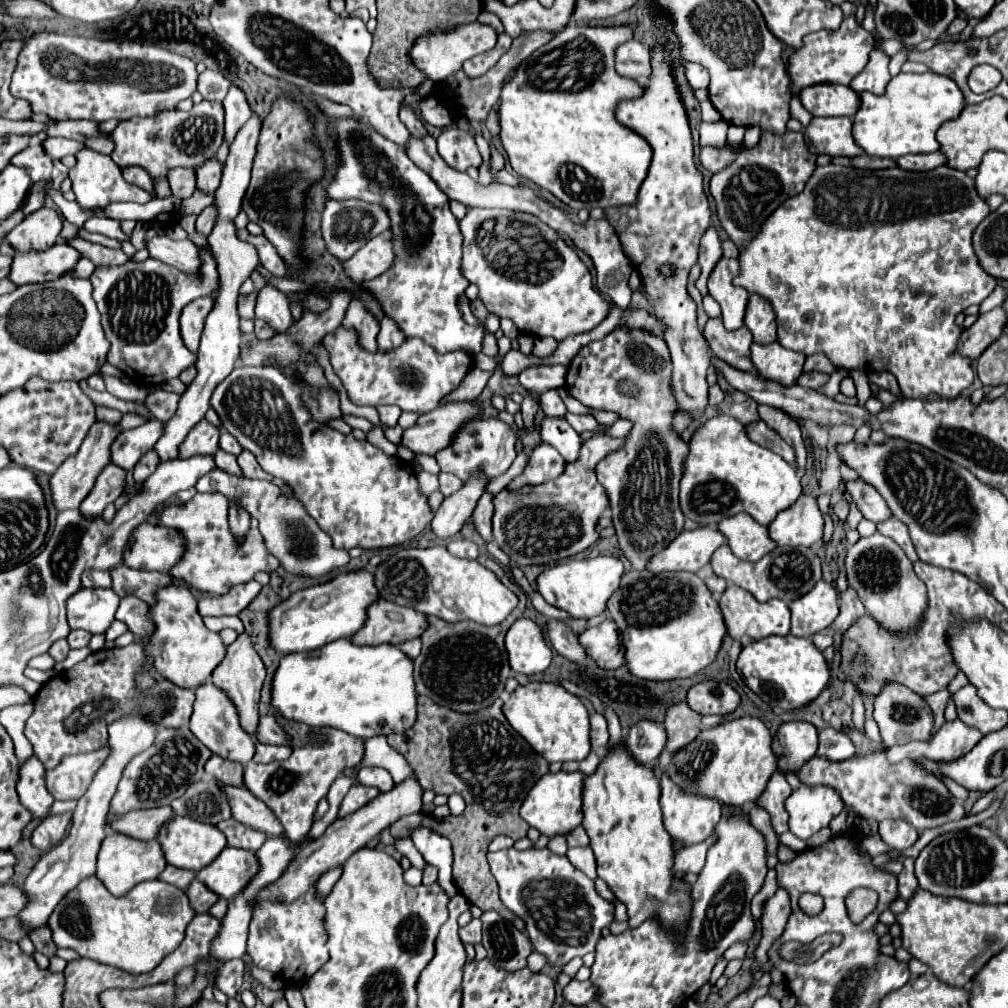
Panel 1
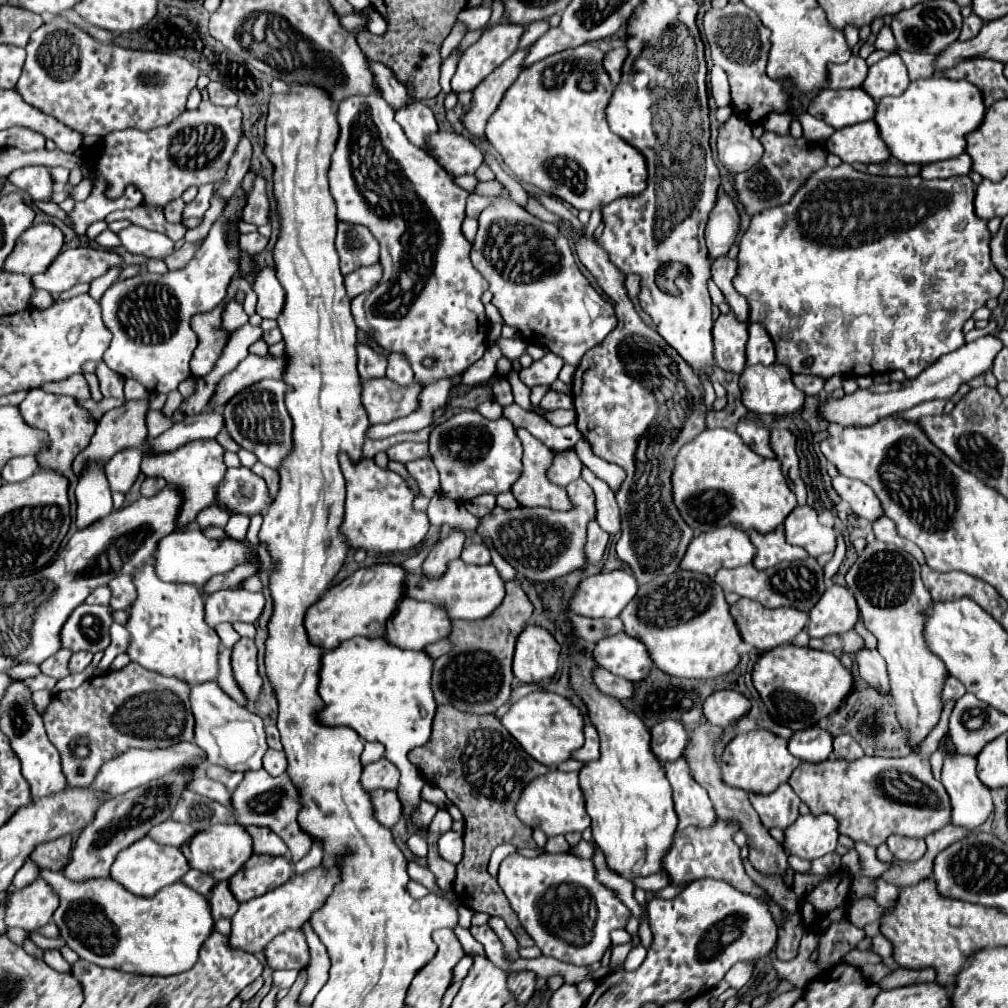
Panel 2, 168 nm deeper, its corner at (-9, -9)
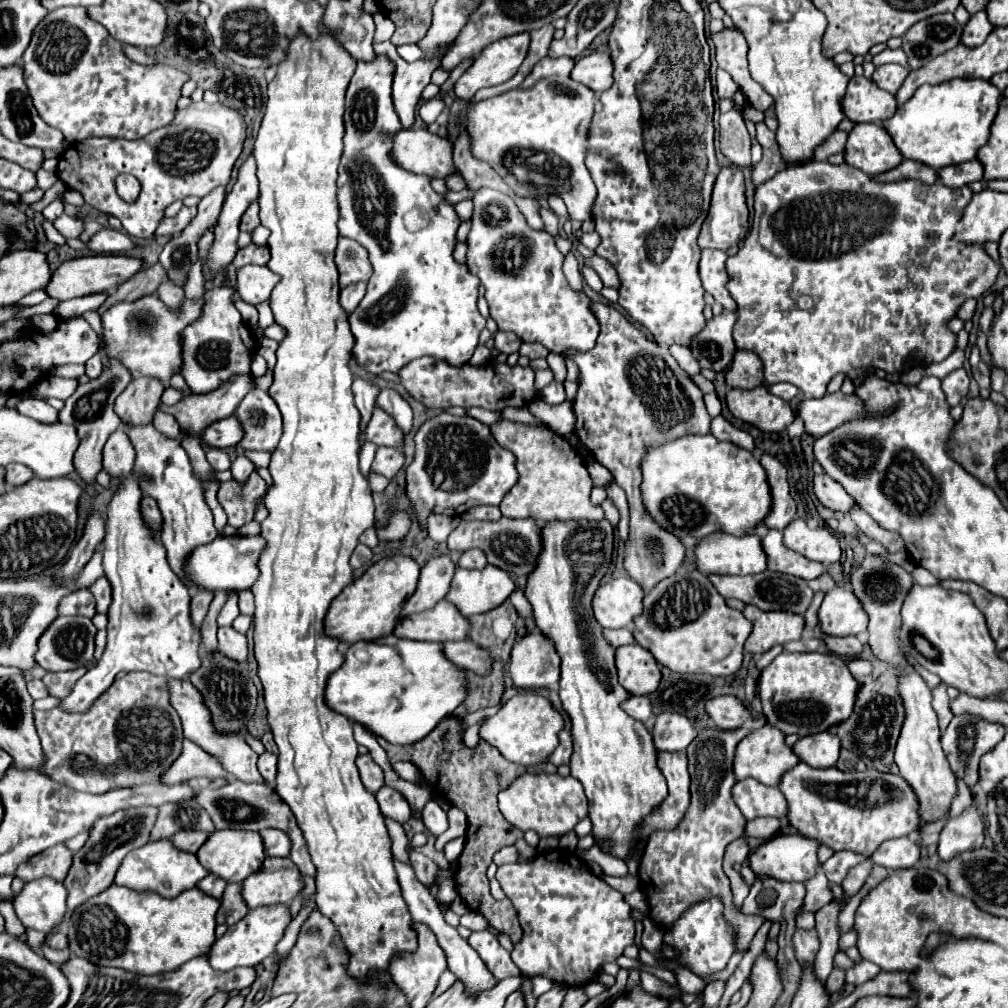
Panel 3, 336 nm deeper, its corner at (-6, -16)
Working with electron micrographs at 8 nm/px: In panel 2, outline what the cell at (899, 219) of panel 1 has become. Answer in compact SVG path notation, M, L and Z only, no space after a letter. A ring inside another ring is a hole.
M841 163L839 167L829 167L825 165L823 169L815 171L811 179L805 181L805 185L799 187L799 191L795 193L795 197L787 203L787 205L781 205L781 215L783 215L783 223L781 223L781 229L779 233L745 233L739 241L739 255L737 255L737 275L735 275L735 281L733 281L733 287L747 299L749 303L749 323L761 323L769 337L773 339L775 343L775 353L777 353L777 359L775 363L779 365L787 365L791 369L791 373L807 373L807 375L817 375L817 377L823 377L823 379L829 379L837 373L841 375L871 375L871 373L889 373L889 371L895 371L895 369L901 369L907 379L913 379L917 377L923 369L927 369L929 365L933 365L941 355L945 353L951 353L955 349L959 349L961 345L965 345L965 339L963 339L963 325L965 321L971 317L971 313L979 307L985 305L987 299L991 297L999 297L1001 295L1001 289L1003 289L1003 275L995 269L993 261L991 261L991 249L989 249L989 241L991 241L991 233L987 231L987 221L981 221L979 217L975 217L975 209L973 209L973 197L975 197L975 185L969 177L949 177L949 179L933 179L933 181L927 181L923 177L877 177L877 175L867 175L867 173L859 173L855 171L851 165L847 163Z

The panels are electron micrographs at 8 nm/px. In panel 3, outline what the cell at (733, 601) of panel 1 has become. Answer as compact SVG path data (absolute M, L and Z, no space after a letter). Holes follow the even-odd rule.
M746 606L744 616L752 622L752 634L748 636L744 650L750 654L768 652L776 644L800 640L804 630L804 616L792 612L764 612L756 606Z

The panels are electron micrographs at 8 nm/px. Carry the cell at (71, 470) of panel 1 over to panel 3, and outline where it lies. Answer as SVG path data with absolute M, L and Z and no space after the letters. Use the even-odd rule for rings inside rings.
M132 380L128 388L116 398L114 412L124 426L146 426L158 410L164 388L154 380Z

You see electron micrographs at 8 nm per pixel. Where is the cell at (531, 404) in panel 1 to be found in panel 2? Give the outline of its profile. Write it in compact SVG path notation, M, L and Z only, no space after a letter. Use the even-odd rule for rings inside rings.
M549 389L545 393L545 397L541 399L541 407L545 411L553 411L553 409L573 409L573 397L569 393L559 393L555 389Z

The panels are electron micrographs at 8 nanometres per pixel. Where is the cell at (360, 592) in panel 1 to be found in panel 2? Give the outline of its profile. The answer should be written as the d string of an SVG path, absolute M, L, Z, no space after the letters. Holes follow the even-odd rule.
M375 563L355 571L351 577L343 579L331 587L321 601L317 601L305 615L305 629L309 641L325 651L335 649L339 643L363 635L363 637L385 637L385 623L395 613L399 601L403 599L403 577L407 571L397 563Z

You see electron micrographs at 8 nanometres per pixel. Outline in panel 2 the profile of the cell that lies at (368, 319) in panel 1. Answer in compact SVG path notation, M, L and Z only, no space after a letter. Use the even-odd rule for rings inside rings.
M359 345L357 355L359 355L359 377L361 377L361 381L369 381L369 379L375 379L375 377L385 377L387 359L383 355L375 353L367 345Z

